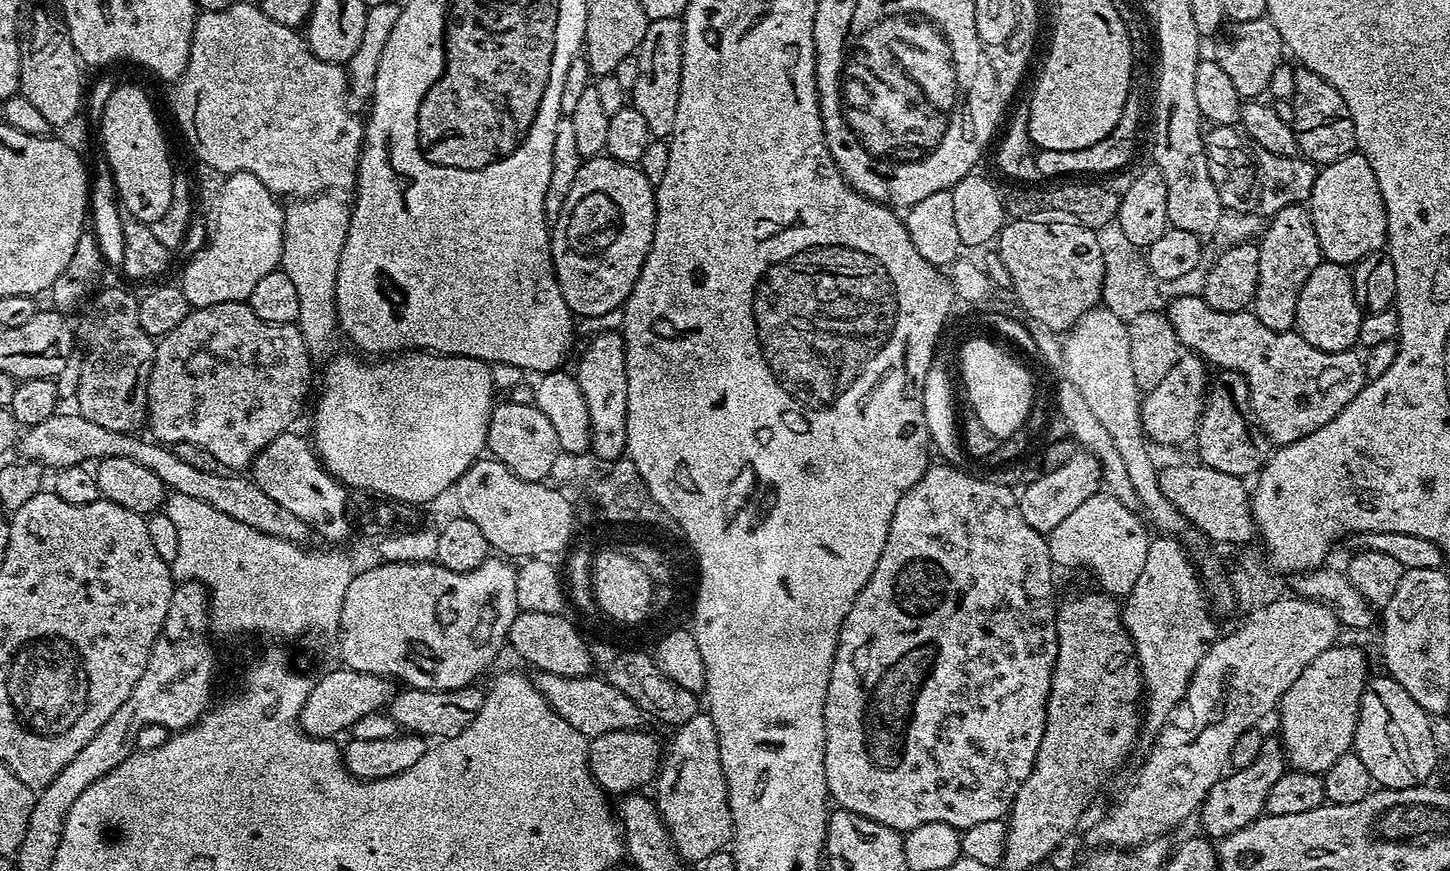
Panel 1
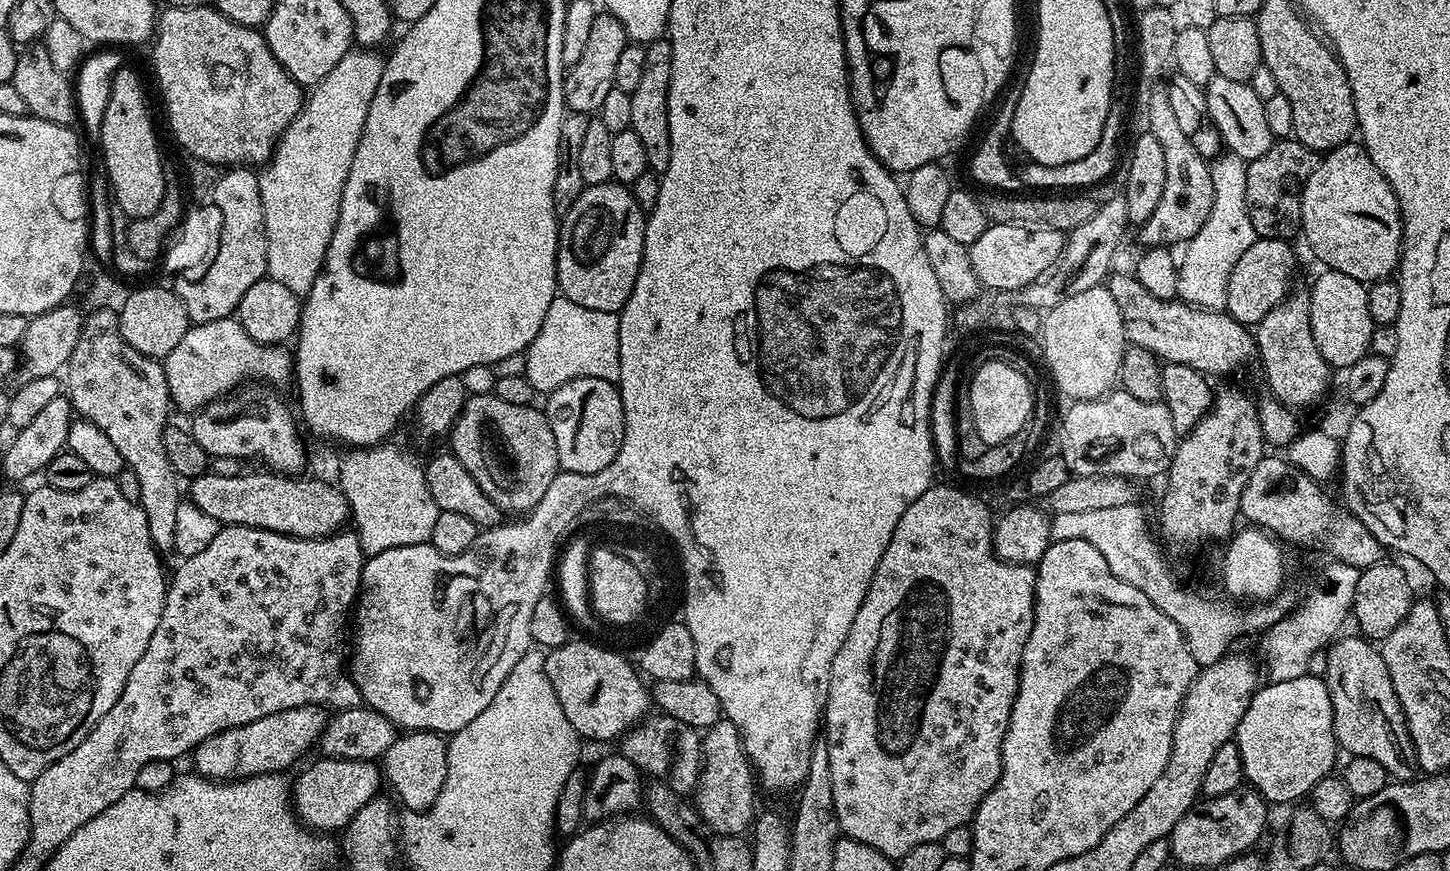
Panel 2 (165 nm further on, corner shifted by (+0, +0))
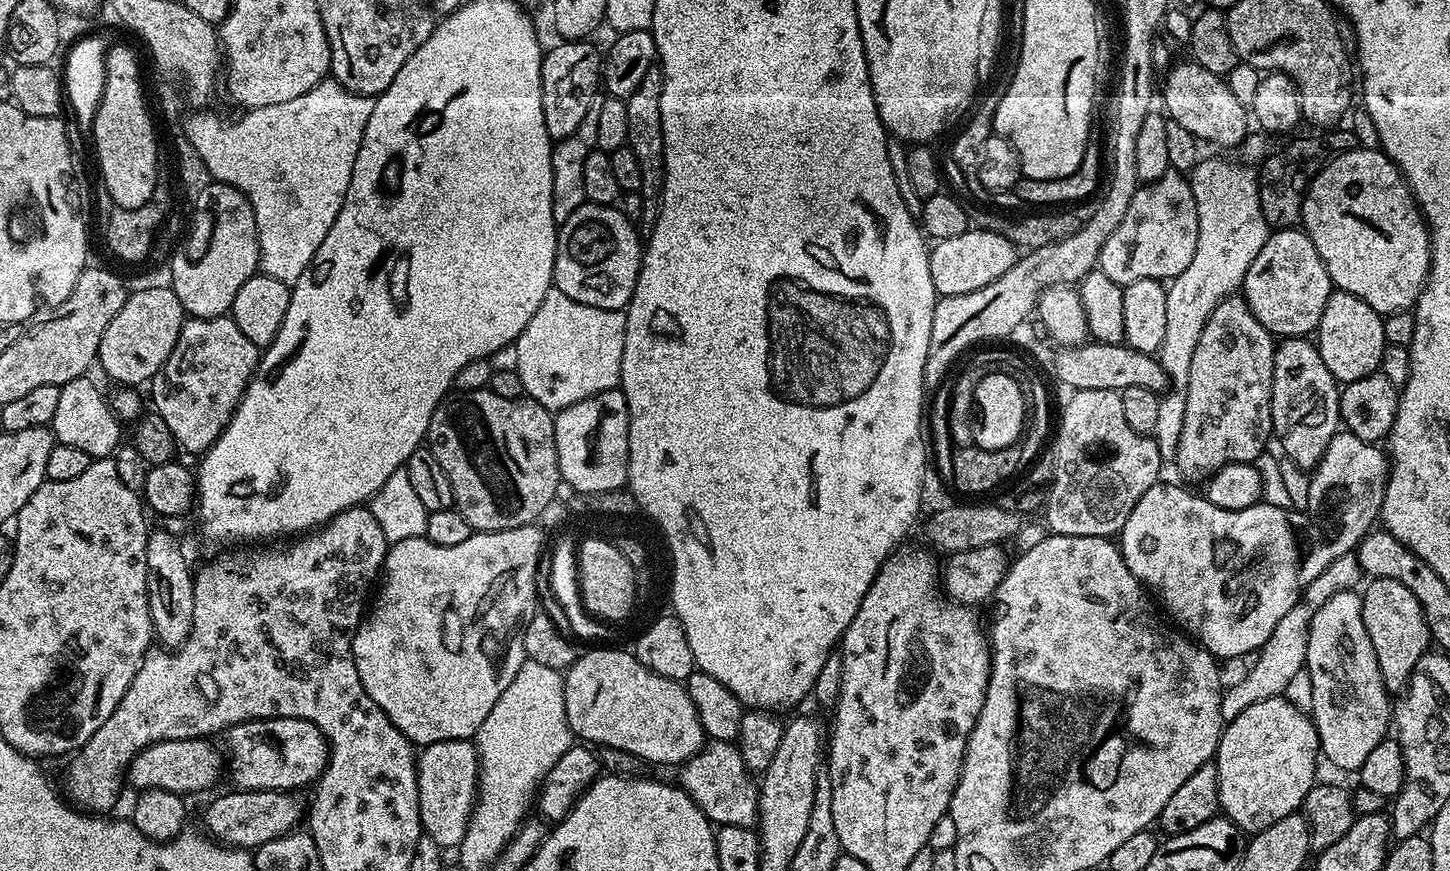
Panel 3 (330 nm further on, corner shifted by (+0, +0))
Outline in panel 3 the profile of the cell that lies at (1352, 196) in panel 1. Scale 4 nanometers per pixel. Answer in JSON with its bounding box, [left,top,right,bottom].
[1300,146,1432,317]

